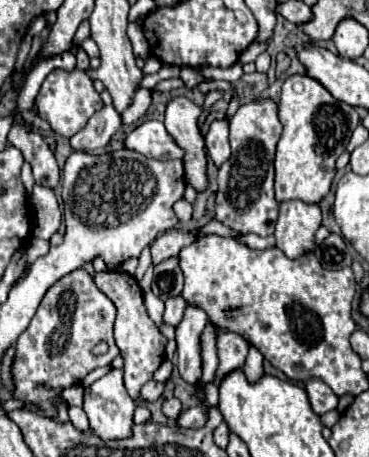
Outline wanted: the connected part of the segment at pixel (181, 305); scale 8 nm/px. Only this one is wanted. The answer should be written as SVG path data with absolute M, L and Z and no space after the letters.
M179 296L179 298L169 298L169 300L165 302L165 314L163 314L165 324L169 324L169 326L175 328L175 326L181 322L181 318L183 318L185 306L187 306L187 302L185 302L181 296Z

